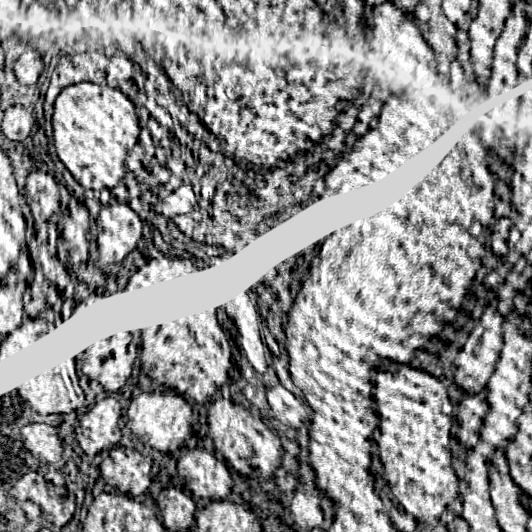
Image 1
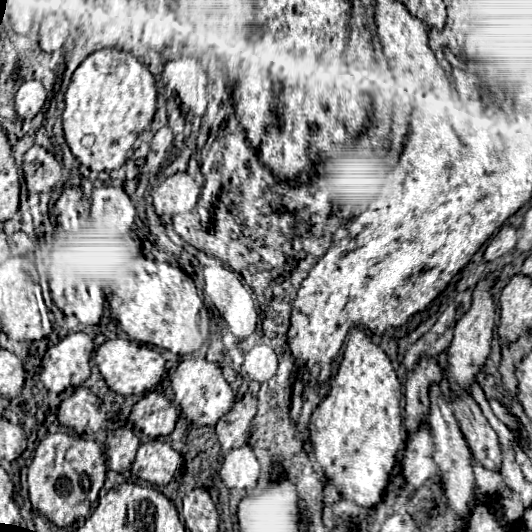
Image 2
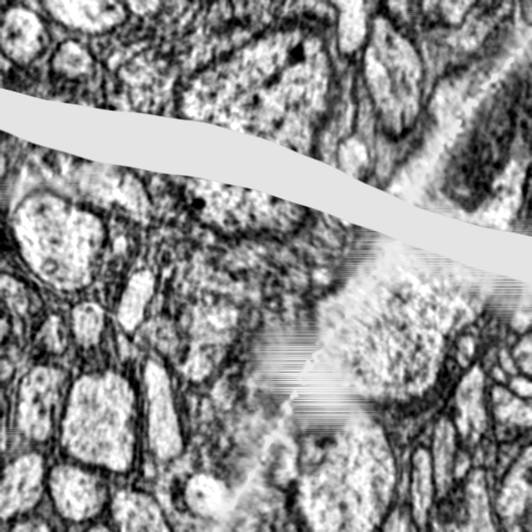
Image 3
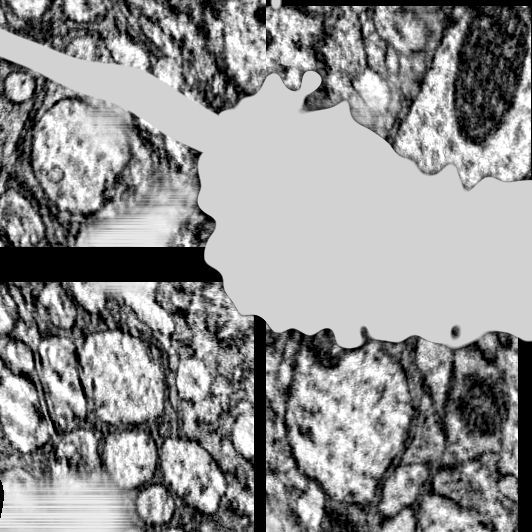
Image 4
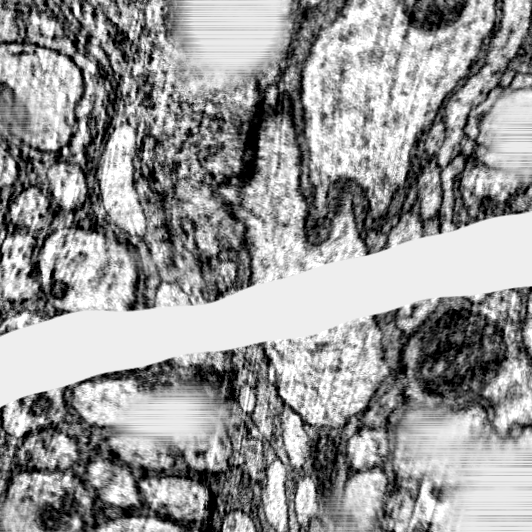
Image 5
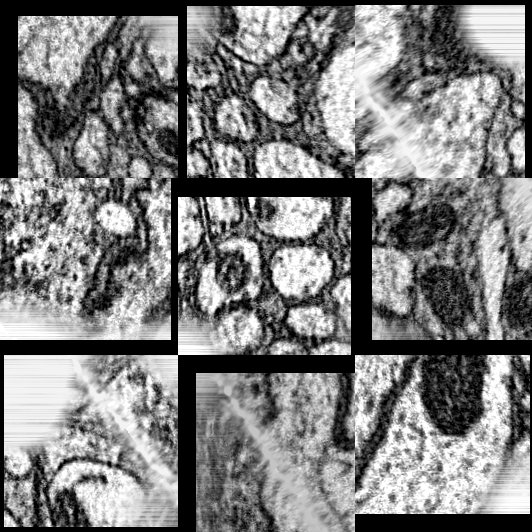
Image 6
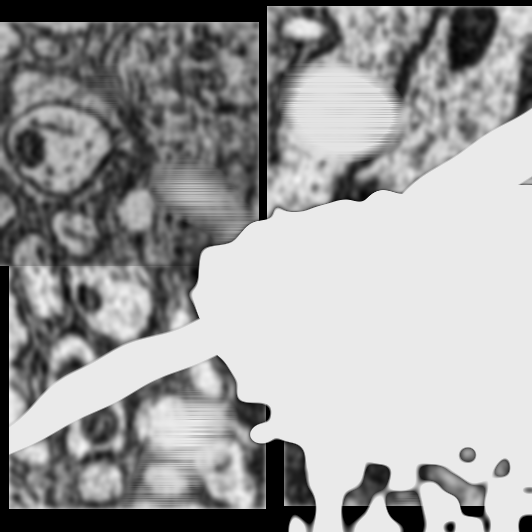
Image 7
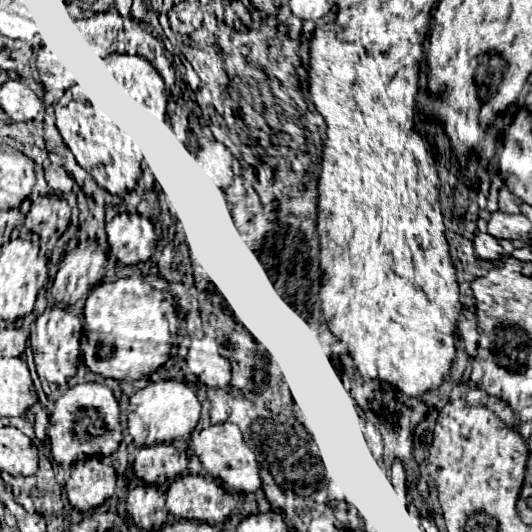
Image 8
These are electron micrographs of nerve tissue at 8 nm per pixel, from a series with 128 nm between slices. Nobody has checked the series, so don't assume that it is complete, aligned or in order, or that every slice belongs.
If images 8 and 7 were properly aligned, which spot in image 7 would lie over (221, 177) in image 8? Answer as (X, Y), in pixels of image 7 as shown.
(138, 210)

